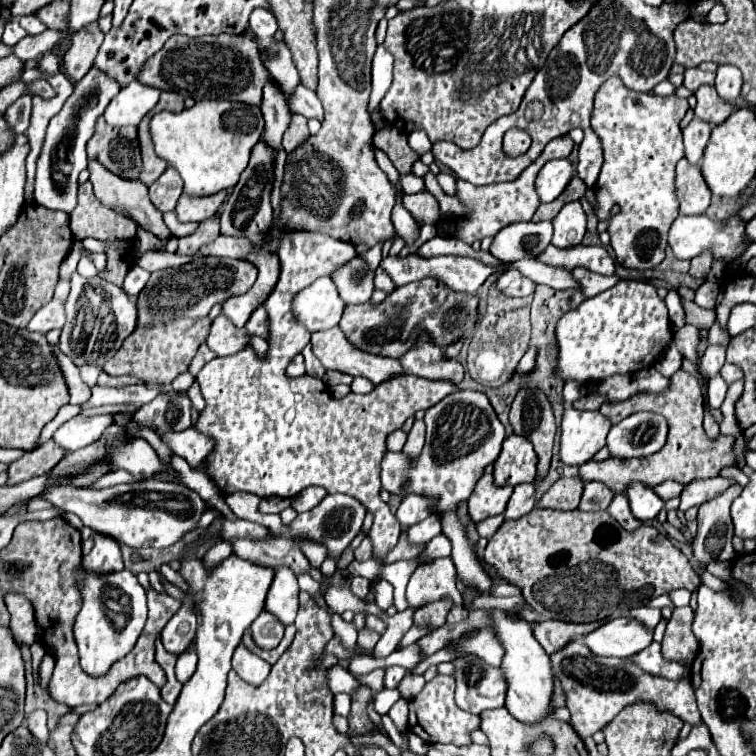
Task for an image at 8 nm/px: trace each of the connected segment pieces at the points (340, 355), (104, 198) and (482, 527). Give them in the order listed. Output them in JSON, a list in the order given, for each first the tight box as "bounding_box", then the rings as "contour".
[{"bounding_box":[311,327,405,385],"contour":[[[339,327],[317,331],[311,335],[313,355],[323,363],[325,369],[335,369],[347,375],[361,375],[379,385],[381,381],[405,373],[397,359],[371,355],[353,347]]]},{"bounding_box":[89,161,171,243],"contour":[[[89,161],[89,179],[93,183],[95,197],[107,205],[127,211],[141,227],[155,233],[163,243],[171,237],[171,231],[165,227],[161,213],[153,207],[147,195],[147,187],[141,181],[127,181],[123,177],[115,177],[115,173],[107,171],[97,161]]]},{"bounding_box":[477,515,505,539],"contour":[[[497,515],[489,517],[484,521],[477,523],[477,531],[482,538],[490,539],[497,531],[497,529],[505,521],[504,515]]]}]

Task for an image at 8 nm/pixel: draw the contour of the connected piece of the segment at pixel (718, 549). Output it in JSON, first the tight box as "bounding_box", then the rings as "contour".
{"bounding_box":[693,483,743,567],"contour":[[[739,483],[731,485],[713,501],[707,501],[699,509],[699,531],[693,539],[693,557],[699,567],[707,567],[709,561],[729,561],[735,557],[731,547],[733,525],[729,517],[729,507],[733,499],[743,491]]]}

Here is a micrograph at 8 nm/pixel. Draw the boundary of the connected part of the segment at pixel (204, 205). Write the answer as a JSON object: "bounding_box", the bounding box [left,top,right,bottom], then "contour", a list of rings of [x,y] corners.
{"bounding_box":[175,191,227,223],"contour":[[[225,191],[209,195],[209,197],[181,195],[179,203],[175,207],[175,213],[177,213],[179,221],[183,221],[183,223],[185,221],[205,221],[205,219],[213,217],[219,211],[225,197],[227,197]]]}

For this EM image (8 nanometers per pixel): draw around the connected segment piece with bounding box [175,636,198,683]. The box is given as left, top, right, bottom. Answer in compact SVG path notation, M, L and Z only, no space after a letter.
M196 636L194 637L192 644L194 647L192 649L188 649L185 653L181 653L179 655L179 659L177 659L177 667L175 667L175 673L177 673L177 679L181 681L181 683L185 683L193 673L195 673L198 657L196 654L195 644L196 644Z

